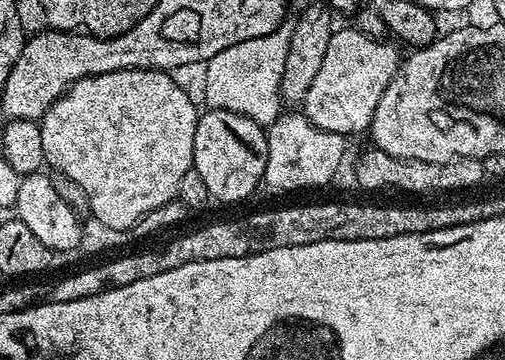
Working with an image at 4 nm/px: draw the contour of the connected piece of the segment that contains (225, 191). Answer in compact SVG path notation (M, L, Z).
M206 109L199 114L196 125L196 141L194 142L194 165L192 170L200 173L204 185L208 185L211 200L222 203L238 203L246 199L265 177L265 162L268 161L267 132L263 124L252 121L241 111L216 111Z

